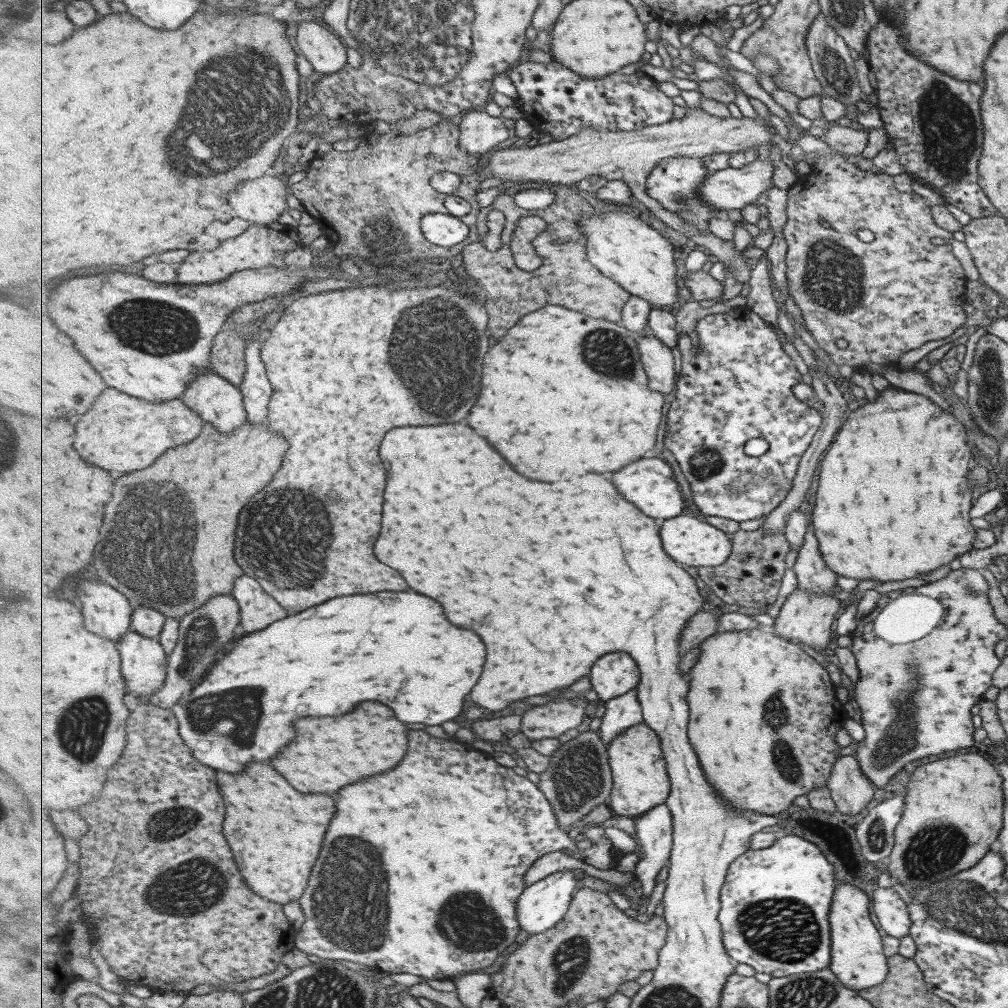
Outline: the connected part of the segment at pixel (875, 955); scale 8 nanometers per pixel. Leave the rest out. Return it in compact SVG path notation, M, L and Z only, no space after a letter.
M834 880L834 892L829 904L827 921L830 927L830 960L827 968L838 976L839 982L858 991L879 986L888 972L886 956L881 946L881 936L869 919L869 898L857 886Z

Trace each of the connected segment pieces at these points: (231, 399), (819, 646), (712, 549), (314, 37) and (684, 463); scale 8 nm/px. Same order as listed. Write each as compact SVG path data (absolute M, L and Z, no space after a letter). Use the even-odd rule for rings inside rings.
M210 367L205 370L205 374L199 374L195 378L195 382L184 394L183 400L187 406L193 411L198 412L198 416L205 421L206 424L213 424L217 430L221 430L223 434L233 434L239 426L243 426L247 420L247 412L243 406L243 394L240 387L234 386L233 383L227 381L227 378L217 374Z
M796 588L786 597L786 601L775 619L773 632L795 644L803 644L803 646L825 652L825 648L831 642L831 624L833 624L837 610L839 610L839 602L833 592L817 594L817 592Z
M685 514L663 522L663 544L667 546L667 554L671 554L671 558L675 558L681 565L687 565L692 569L722 565L734 549L731 534L711 526L700 518Z
M303 18L298 25L296 41L300 52L312 68L321 74L338 73L347 66L345 43L325 26Z
M747 304L743 307L737 307L726 313L716 313L707 315L699 320L696 334L699 336L699 346L701 351L695 353L695 344L693 339L687 334L681 334L678 338L678 347L683 357L682 369L678 377L676 388L676 399L670 404L671 408L667 414L668 433L665 440L665 447L674 455L682 474L686 478L692 491L692 499L698 510L706 516L721 517L732 521L747 522L747 520L759 520L759 518L768 517L777 507L785 505L789 491L793 489L795 477L799 472L799 462L805 450L809 447L810 440L819 429L821 416L819 412L809 408L793 395L793 387L799 383L799 370L793 362L793 358L783 348L783 342L779 340L777 330L765 322L757 312L748 308ZM753 438L763 438L769 442L770 450L763 456L749 456L745 449L745 444Z

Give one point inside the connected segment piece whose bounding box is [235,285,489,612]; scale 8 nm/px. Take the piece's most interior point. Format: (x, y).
(336, 395)

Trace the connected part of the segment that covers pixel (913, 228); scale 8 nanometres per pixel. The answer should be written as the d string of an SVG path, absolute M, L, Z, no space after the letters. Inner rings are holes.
M806 132L799 135L797 144L803 152L812 152L815 150L817 153L813 156L810 165L810 171L807 174L799 175L799 181L790 189L790 198L787 203L787 216L789 222L785 224L785 238L789 242L789 251L787 251L786 265L787 276L789 285L789 294L798 305L801 318L805 324L805 328L817 342L817 346L827 352L829 360L841 366L847 364L855 371L867 371L868 364L887 364L893 368L893 363L901 354L915 350L919 346L923 346L929 340L941 340L947 338L950 334L957 334L964 328L969 320L967 315L963 312L962 304L964 303L965 296L965 276L963 269L959 265L959 261L951 253L951 246L948 243L939 245L931 244L931 238L941 238L947 241L953 238L952 233L939 228L934 223L930 213L930 205L925 202L918 194L912 190L901 192L894 188L893 177L880 171L862 171L843 159L844 155L839 154L827 147L827 145L819 139L819 133ZM857 230L870 230L873 233L873 240L870 242L862 242L857 237Z

